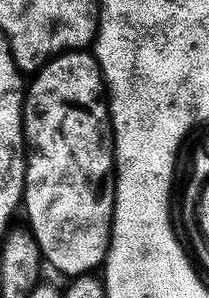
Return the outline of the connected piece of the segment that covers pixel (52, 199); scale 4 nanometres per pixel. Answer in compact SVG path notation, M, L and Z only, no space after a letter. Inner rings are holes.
M88 50L61 52L53 56L43 68L39 69L27 81L24 94L24 139L26 141L26 163L24 166L24 198L22 201L23 215L28 215L27 227L32 237L38 242L41 257L52 268L65 272L65 277L83 276L99 269L108 255L108 244L112 240L112 211L116 201L114 191L114 149L112 147L112 122L108 119L108 98L104 86L104 76L100 73L100 63L95 55Z

